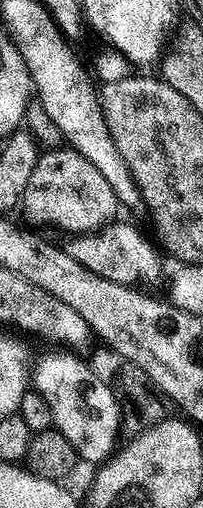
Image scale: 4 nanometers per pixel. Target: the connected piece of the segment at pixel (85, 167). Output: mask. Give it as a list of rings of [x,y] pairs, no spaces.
[[[60,146],[54,150],[44,151],[40,155],[21,197],[21,208],[27,211],[28,218],[35,224],[48,224],[51,228],[60,228],[63,232],[71,232],[70,234],[94,234],[116,219],[115,211],[120,211],[121,205],[114,196],[112,187],[101,171],[93,166],[93,162],[89,162],[70,146]]]

